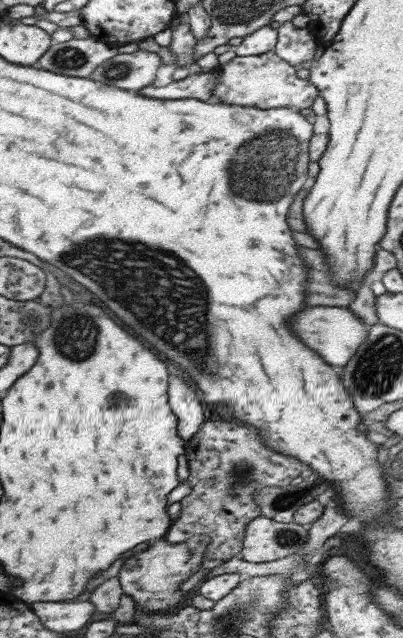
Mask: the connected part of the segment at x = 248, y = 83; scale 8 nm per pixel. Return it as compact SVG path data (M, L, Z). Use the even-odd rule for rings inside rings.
M274 51L258 55L258 56L238 56L232 58L229 62L222 64L216 69L220 81L213 89L214 97L219 97L221 103L228 105L240 105L244 107L258 107L262 109L270 108L307 108L312 105L312 101L316 99L317 87L306 79L298 79L294 75L294 69L290 67L282 58L279 58Z

